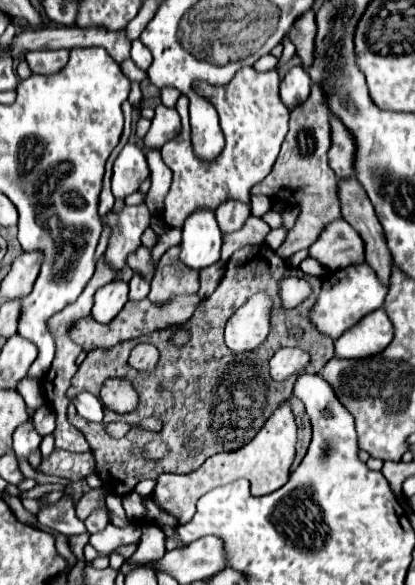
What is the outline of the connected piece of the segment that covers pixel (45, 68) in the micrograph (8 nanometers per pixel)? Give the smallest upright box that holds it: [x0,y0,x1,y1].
[26,49,68,75]

